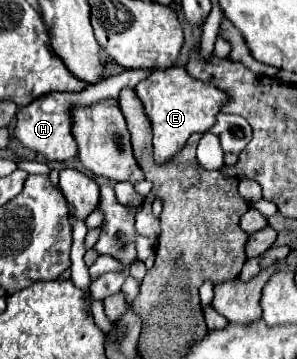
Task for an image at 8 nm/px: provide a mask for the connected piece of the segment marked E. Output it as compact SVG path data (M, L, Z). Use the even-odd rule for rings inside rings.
M176 66L150 72L150 76L136 86L136 92L152 122L154 158L158 164L170 160L186 144L190 134L208 132L208 128L214 124L216 114L230 100L230 94L226 90L210 82L194 80L184 68L176 68Z

